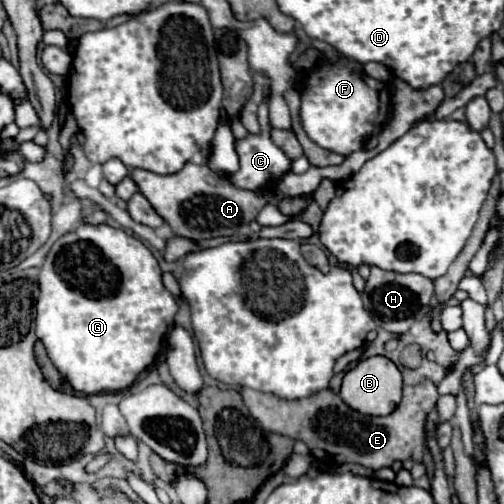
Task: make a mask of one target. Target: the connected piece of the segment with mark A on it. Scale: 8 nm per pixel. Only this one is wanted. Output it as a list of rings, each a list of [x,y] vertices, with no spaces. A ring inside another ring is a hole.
[[[186,163],[180,173],[156,175],[144,169],[132,169],[130,179],[134,179],[138,191],[150,201],[158,215],[170,225],[176,237],[204,241],[214,237],[232,237],[240,233],[266,205],[260,191],[234,187],[230,181],[218,177],[208,165]]]

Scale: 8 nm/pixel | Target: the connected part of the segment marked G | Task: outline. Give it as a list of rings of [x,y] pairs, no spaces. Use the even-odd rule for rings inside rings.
[[[78,225],[74,231],[62,235],[54,243],[54,249],[50,249],[50,253],[42,265],[38,283],[40,283],[40,295],[36,301],[36,337],[44,343],[52,363],[68,379],[68,383],[74,387],[74,391],[80,391],[86,395],[126,391],[140,377],[140,373],[144,373],[154,363],[154,359],[160,351],[160,341],[162,341],[164,333],[168,331],[168,327],[174,323],[174,315],[178,311],[178,305],[176,305],[172,293],[162,285],[162,271],[158,267],[158,261],[150,253],[150,249],[144,247],[142,241],[138,241],[136,237],[124,233],[122,229],[114,229],[110,225]]]

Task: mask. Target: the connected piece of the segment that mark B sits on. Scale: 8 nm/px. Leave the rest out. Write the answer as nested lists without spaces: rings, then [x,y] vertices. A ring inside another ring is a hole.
[[[388,357],[362,359],[354,369],[344,375],[340,397],[364,415],[390,415],[402,399],[402,373]]]

